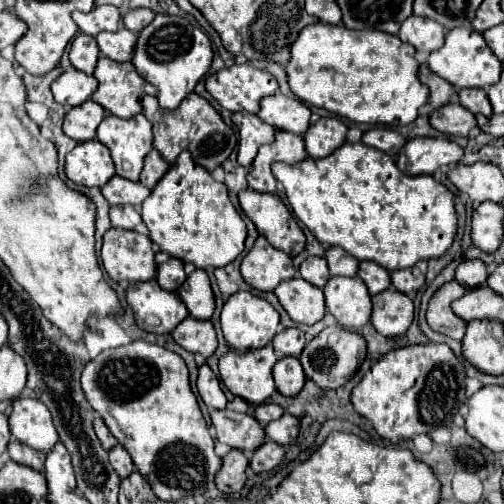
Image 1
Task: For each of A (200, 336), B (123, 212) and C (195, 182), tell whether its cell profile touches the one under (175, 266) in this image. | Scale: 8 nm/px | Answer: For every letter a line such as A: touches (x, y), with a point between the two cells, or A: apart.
A: apart
B: apart
C: touches (178, 259)

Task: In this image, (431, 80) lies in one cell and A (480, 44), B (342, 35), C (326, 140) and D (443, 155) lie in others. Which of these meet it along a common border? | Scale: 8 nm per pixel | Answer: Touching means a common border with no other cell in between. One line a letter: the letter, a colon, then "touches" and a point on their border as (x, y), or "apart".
A: touches (439, 75)
B: touches (423, 83)
C: apart
D: apart

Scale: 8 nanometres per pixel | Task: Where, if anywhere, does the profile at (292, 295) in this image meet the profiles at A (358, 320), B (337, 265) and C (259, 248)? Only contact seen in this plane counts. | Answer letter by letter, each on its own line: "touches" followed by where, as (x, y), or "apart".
A: touches (324, 300)
B: apart
C: touches (285, 280)

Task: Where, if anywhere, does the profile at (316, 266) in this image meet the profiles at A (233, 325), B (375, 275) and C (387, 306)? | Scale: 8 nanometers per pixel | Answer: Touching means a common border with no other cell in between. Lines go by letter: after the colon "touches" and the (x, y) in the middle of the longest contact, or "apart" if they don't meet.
A: apart
B: apart
C: apart

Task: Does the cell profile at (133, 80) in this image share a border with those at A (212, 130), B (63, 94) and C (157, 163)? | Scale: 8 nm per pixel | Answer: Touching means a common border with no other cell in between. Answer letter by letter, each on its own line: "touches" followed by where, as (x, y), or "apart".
A: touches (141, 102)
B: touches (96, 87)
C: apart

